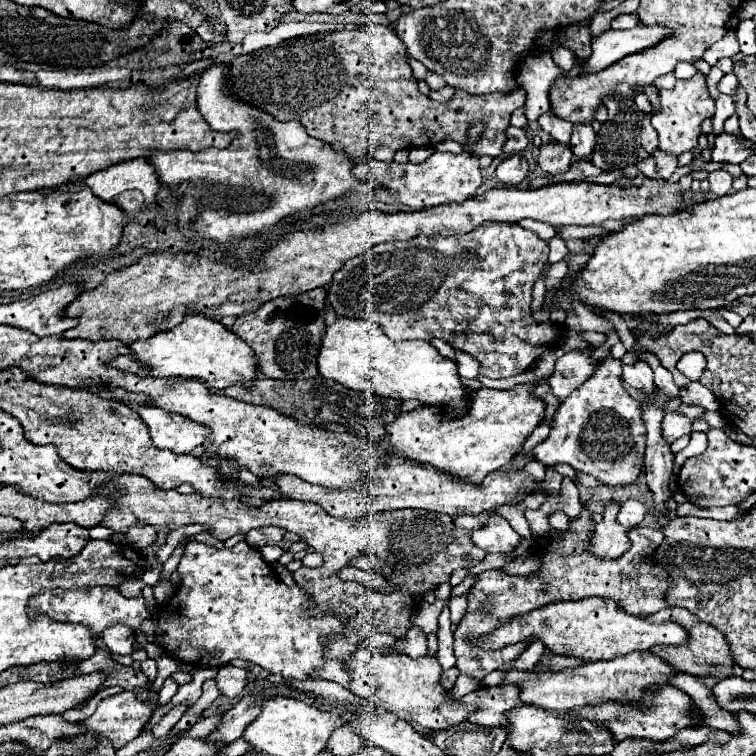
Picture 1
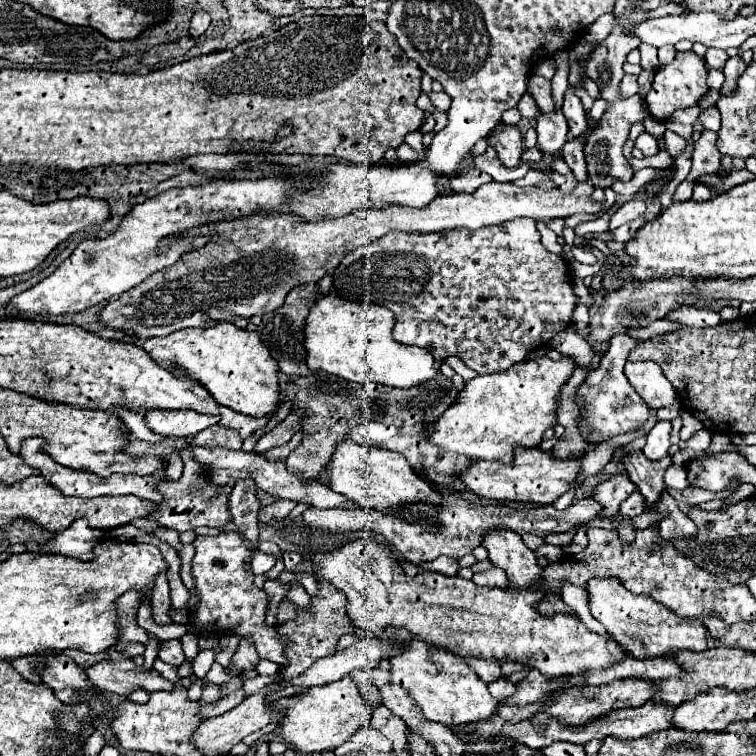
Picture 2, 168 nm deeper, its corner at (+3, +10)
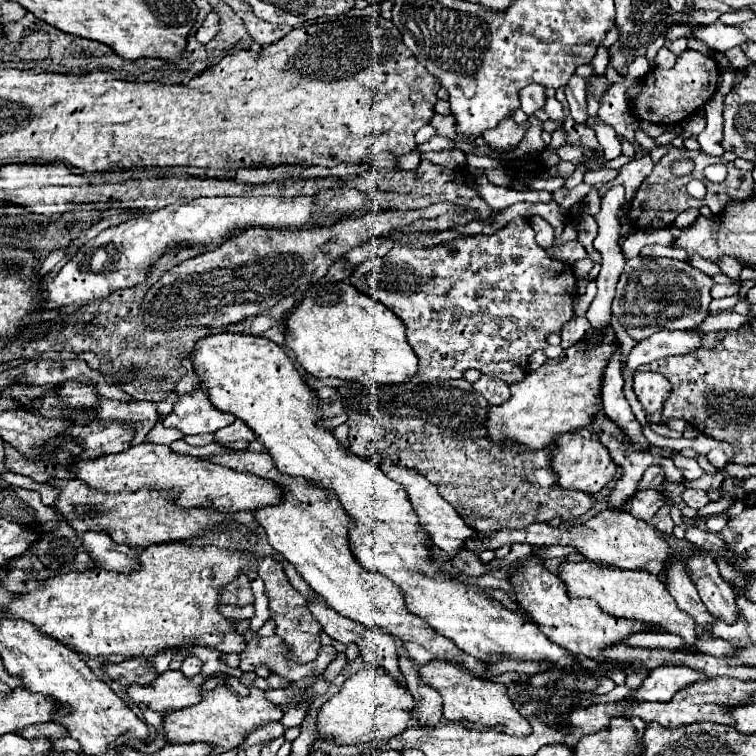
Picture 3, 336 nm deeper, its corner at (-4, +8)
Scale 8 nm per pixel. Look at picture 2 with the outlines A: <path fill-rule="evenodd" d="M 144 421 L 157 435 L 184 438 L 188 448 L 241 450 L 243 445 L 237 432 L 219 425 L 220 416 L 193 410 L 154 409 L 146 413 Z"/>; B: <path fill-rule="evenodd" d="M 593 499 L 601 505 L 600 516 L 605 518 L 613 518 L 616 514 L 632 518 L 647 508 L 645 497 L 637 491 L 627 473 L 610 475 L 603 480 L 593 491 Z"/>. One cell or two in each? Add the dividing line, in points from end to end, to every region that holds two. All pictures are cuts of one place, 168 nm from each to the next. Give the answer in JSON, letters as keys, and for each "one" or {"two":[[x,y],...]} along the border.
{"A":{"two":[[218,424],[214,423],[203,428],[186,439]]},"B":{"two":[[636,490],[621,503],[619,513]]}}

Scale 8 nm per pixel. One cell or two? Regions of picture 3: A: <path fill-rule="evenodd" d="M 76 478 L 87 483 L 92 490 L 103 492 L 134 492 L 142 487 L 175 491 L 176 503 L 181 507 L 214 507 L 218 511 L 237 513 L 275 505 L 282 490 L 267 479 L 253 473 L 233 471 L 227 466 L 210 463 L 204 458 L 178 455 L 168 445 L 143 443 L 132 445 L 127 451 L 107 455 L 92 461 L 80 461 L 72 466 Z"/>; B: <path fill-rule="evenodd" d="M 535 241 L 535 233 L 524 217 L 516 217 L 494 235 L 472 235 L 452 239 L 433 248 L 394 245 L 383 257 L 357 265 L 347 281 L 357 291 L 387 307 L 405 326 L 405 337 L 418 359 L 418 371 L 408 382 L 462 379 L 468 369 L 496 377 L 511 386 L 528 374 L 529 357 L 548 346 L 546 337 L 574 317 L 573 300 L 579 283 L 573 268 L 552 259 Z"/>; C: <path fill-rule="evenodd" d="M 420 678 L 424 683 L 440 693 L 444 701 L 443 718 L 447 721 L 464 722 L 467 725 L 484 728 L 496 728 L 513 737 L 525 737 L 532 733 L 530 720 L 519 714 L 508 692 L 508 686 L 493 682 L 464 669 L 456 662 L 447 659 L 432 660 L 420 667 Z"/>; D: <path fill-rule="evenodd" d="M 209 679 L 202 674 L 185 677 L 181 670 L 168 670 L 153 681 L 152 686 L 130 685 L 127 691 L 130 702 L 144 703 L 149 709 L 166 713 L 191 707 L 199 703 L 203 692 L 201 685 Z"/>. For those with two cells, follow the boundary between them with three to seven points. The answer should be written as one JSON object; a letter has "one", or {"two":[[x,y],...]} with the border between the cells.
{"A":"one","B":"one","C":"one","D":"one"}

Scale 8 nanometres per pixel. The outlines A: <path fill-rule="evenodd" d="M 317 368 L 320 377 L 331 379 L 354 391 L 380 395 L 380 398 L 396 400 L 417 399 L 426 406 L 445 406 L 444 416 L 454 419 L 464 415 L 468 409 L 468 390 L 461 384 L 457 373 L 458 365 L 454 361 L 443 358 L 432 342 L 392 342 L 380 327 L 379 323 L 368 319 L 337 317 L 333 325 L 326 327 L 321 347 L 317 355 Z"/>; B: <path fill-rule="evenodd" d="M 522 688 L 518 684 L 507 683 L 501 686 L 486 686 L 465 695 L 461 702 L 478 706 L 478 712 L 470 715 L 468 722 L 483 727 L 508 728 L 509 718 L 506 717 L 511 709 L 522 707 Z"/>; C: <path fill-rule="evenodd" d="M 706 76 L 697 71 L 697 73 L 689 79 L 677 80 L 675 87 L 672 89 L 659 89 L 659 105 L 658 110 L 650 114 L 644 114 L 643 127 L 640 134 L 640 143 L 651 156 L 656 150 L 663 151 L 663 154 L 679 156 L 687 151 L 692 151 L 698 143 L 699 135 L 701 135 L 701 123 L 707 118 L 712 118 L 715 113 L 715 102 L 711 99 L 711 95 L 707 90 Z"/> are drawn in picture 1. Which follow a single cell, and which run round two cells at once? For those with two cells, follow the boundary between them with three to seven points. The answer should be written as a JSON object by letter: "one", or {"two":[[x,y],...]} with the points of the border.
{"A":"one","B":"one","C":{"two":[[652,113],[649,124],[657,133],[658,149]]}}

